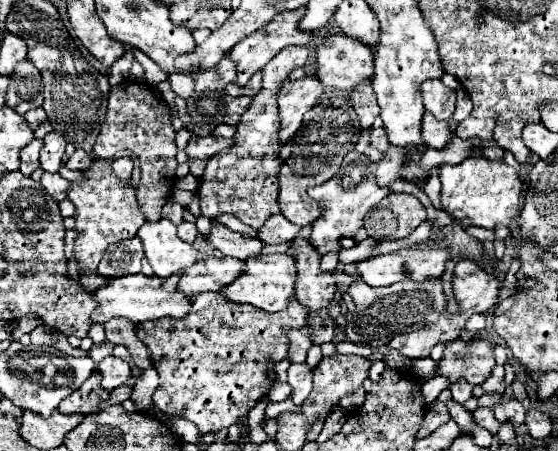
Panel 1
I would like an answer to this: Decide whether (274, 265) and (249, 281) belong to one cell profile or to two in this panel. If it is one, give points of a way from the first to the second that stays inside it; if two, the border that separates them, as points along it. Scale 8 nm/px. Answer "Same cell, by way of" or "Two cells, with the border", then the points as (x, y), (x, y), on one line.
Same cell, by way of (263, 276)

